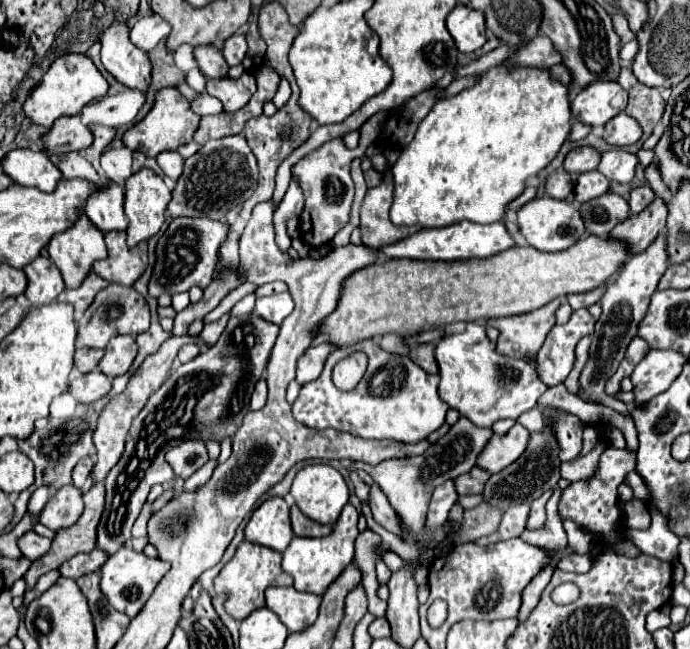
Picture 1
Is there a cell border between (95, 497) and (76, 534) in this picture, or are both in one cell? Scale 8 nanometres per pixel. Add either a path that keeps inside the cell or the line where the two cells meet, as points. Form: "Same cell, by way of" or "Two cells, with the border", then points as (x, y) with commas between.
Same cell, by way of (88, 517)

